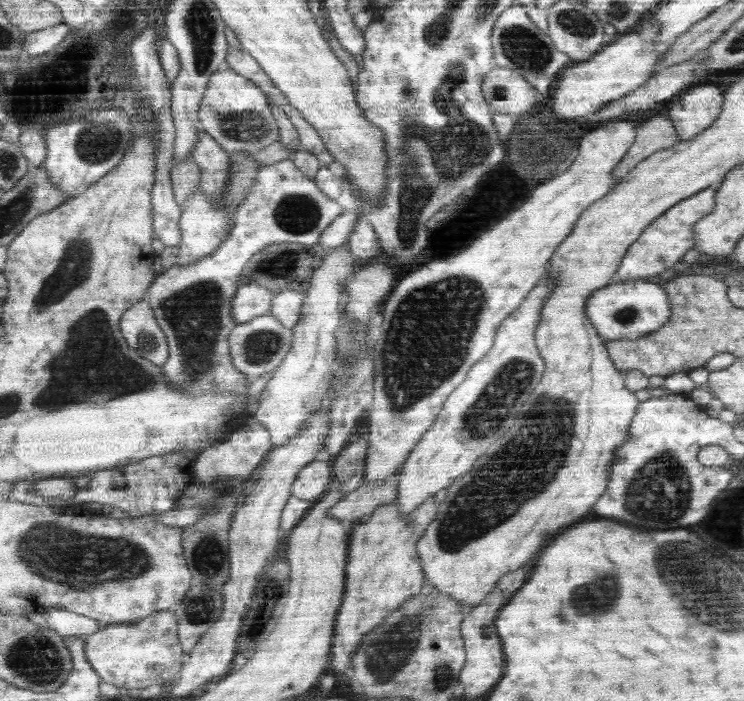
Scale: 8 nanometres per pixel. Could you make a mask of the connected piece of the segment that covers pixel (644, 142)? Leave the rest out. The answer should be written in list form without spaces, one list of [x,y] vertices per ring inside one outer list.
[[[666,115],[648,118],[646,122],[637,124],[634,142],[625,158],[618,162],[612,177],[616,177],[616,179],[625,177],[646,158],[653,156],[659,150],[668,149],[678,142],[679,134],[673,120]]]

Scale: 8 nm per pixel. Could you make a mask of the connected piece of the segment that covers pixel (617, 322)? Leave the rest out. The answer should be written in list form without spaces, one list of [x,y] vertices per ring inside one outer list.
[[[634,279],[622,283],[610,283],[590,293],[586,301],[586,314],[604,341],[636,340],[664,326],[673,308],[669,295],[657,280]]]

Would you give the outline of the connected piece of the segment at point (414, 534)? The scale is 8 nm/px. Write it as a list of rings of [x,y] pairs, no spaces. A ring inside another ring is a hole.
[[[432,496],[420,507],[402,515],[394,500],[382,508],[374,509],[367,518],[353,524],[345,602],[338,614],[338,627],[334,634],[332,654],[334,676],[350,669],[350,659],[366,633],[382,624],[382,621],[393,614],[408,598],[421,592],[422,585],[425,584],[425,570],[417,544],[425,536],[425,530],[429,528],[434,518],[437,518],[438,508],[439,505]]]

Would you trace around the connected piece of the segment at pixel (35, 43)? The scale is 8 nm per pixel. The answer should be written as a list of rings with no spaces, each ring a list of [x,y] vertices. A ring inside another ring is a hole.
[[[64,22],[46,30],[29,33],[26,35],[26,40],[24,40],[25,52],[28,52],[28,55],[32,57],[48,54],[48,52],[52,52],[54,48],[58,48],[62,42],[70,38],[69,34],[73,31],[74,27]]]

